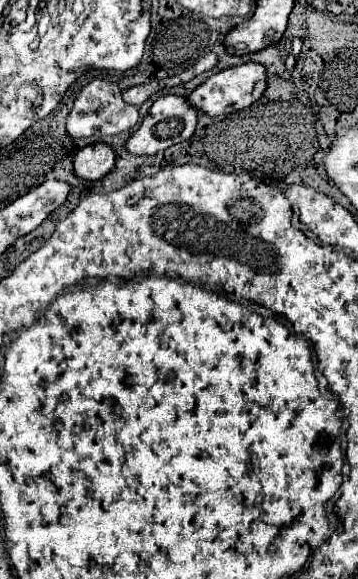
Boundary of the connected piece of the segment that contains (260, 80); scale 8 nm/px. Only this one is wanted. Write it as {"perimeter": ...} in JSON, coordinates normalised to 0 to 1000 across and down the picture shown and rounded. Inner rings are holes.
{"perimeter":[[[676,109],[642,119],[626,119],[603,130],[587,130],[559,150],[547,150],[531,164],[525,174],[553,188],[570,192],[581,199],[626,199],[626,195],[648,195],[648,192],[670,192],[693,181],[704,181],[709,174],[721,174],[732,168],[732,161],[743,157],[743,116],[726,109]]]}

